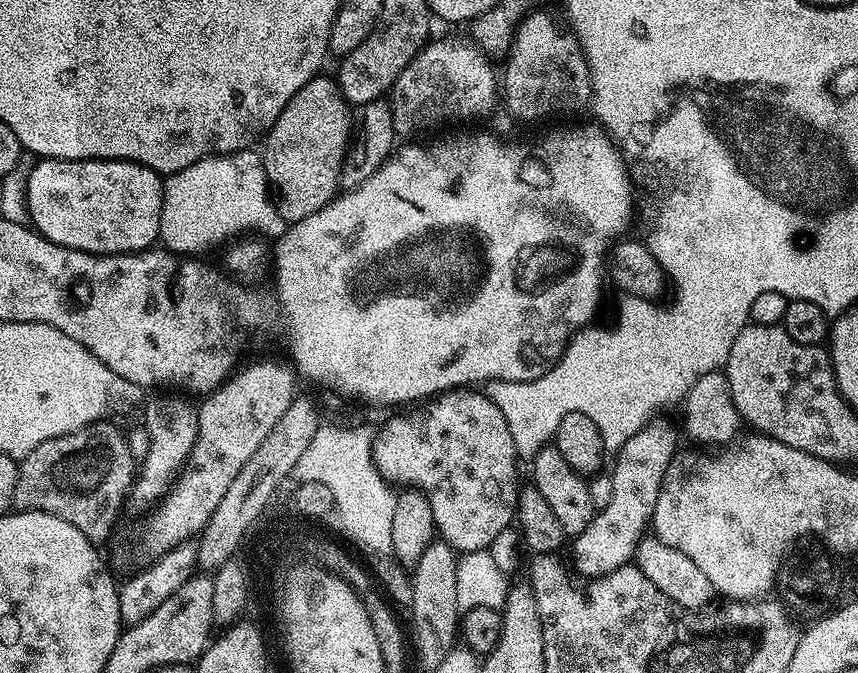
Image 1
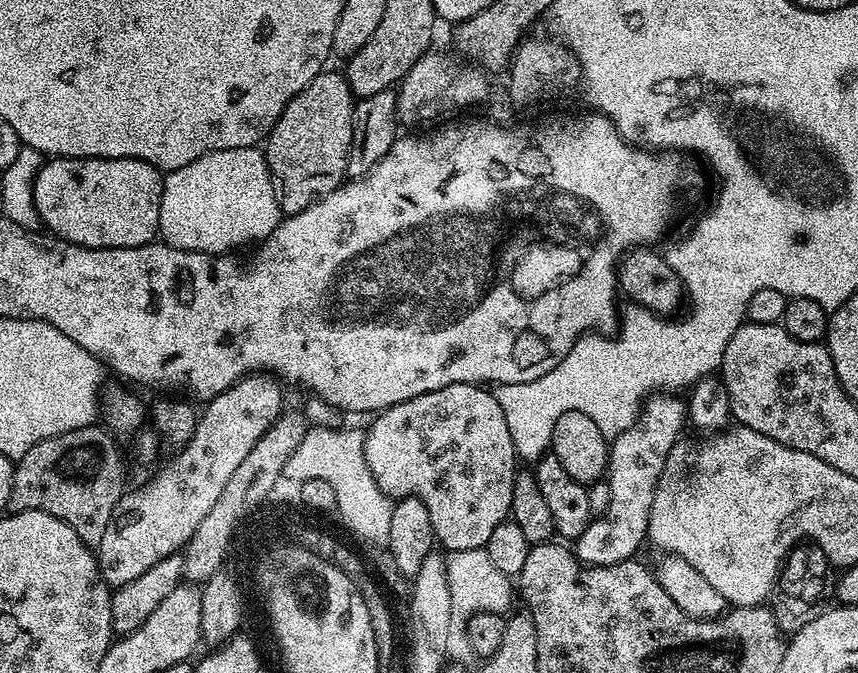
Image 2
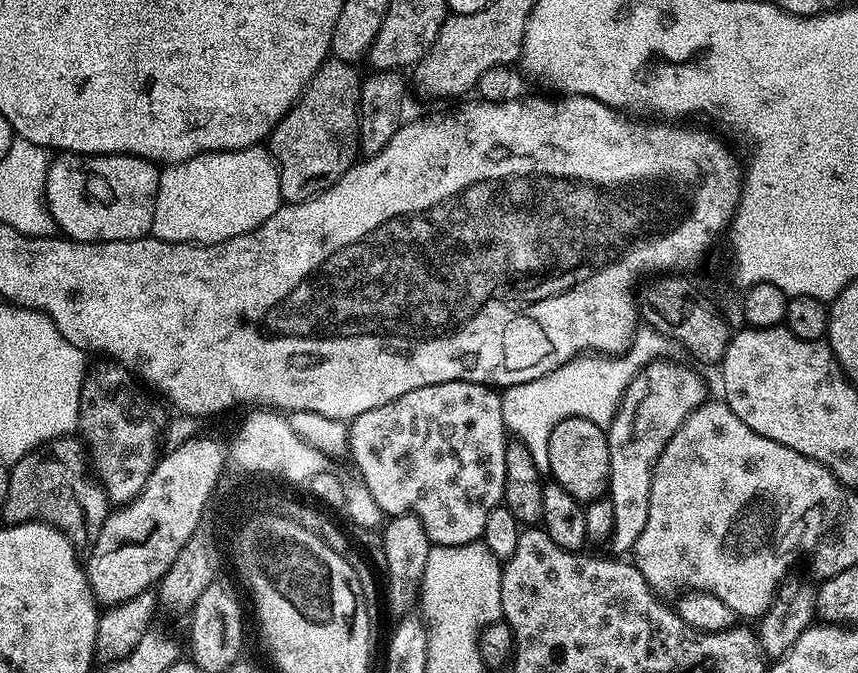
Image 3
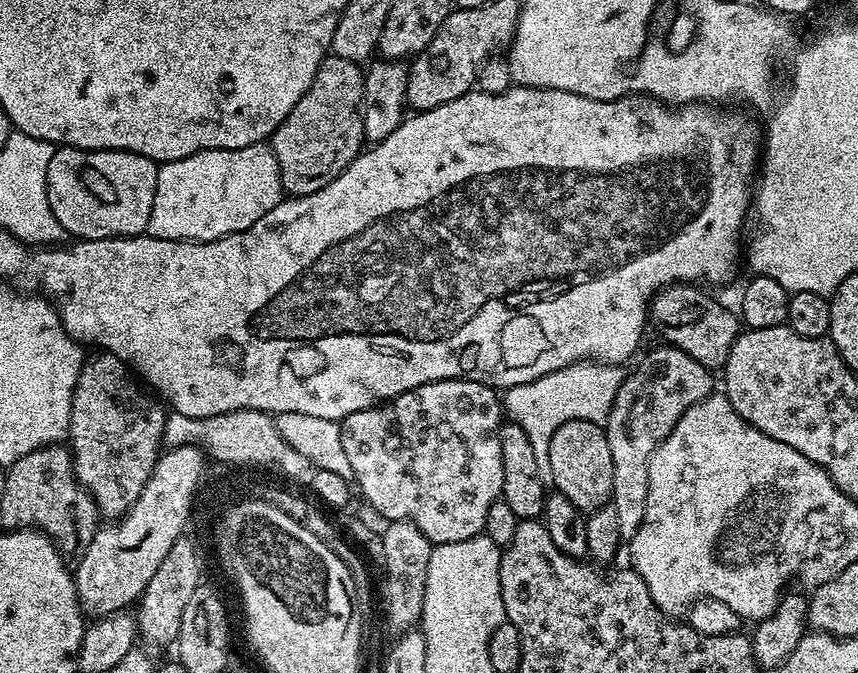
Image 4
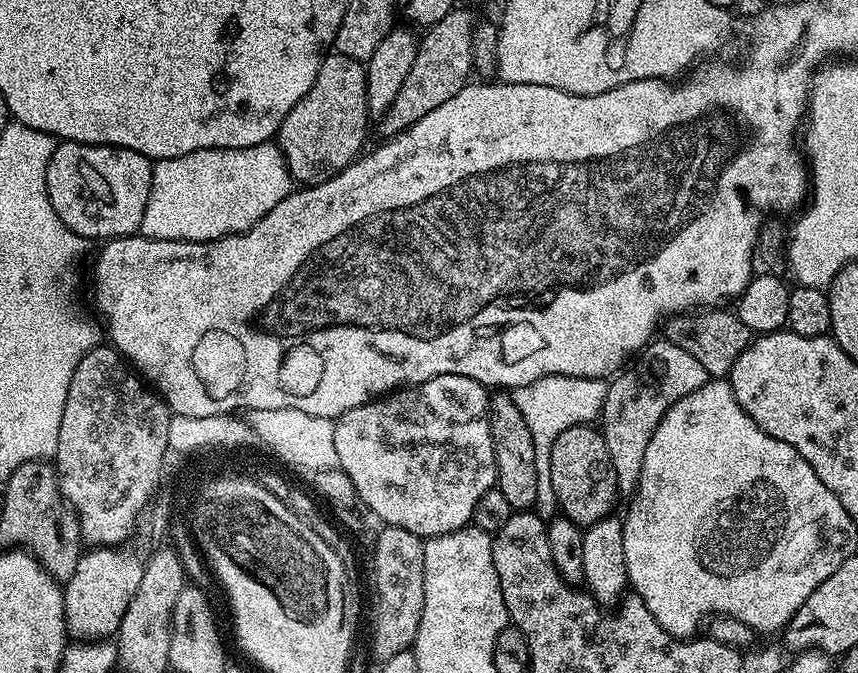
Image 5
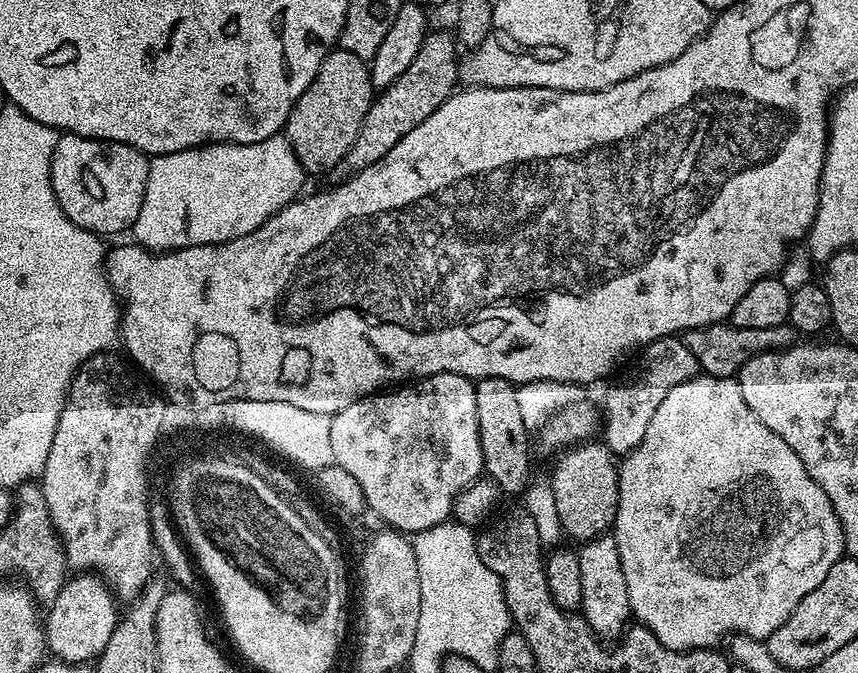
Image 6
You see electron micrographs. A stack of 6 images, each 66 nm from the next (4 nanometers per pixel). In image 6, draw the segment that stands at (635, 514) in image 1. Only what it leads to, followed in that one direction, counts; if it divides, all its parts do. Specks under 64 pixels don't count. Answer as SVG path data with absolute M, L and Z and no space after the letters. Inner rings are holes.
M666 336L645 345L634 359L636 360L632 366L609 388L604 400L604 408L602 407L604 443L618 456L627 455L636 448L646 434L646 428L659 403L666 398L666 394L674 386L688 381L699 373L694 354L678 336Z

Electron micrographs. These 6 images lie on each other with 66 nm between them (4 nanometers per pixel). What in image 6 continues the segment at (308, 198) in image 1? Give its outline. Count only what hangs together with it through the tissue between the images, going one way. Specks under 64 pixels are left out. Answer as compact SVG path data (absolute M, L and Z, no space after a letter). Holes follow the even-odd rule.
M339 46L333 48L327 58L318 66L314 82L306 86L302 98L294 102L282 132L287 136L298 162L305 173L331 173L342 162L346 150L354 146L362 118L374 99L372 74L369 65L358 54L350 54Z

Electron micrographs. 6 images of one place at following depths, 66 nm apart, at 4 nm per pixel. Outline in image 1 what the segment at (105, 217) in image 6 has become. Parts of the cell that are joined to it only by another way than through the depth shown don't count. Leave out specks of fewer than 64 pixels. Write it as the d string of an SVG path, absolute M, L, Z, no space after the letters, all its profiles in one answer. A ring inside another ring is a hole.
M40 158L35 163L28 172L28 219L31 227L50 242L95 256L123 256L126 252L151 249L159 241L164 197L161 173L133 160Z

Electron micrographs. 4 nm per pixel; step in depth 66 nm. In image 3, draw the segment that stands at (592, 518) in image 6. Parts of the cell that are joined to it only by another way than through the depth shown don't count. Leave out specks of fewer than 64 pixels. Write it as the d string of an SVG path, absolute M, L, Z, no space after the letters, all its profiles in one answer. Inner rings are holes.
M586 418L563 419L558 423L550 434L550 442L547 446L548 467L549 473L555 483L563 486L564 489L576 500L583 504L587 504L592 500L601 499L606 493L609 484L610 472L610 454L607 431L597 426L596 423Z

